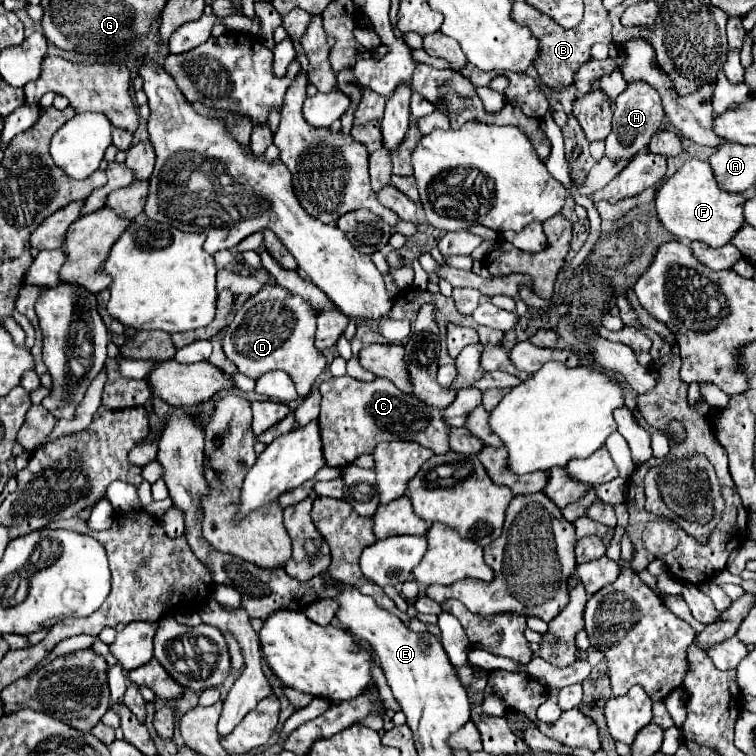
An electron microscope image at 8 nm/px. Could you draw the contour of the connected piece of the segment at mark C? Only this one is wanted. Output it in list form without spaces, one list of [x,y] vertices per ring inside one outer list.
[[[351,376],[329,378],[319,386],[323,396],[319,428],[323,442],[323,456],[327,466],[345,468],[359,456],[371,454],[375,444],[385,440],[411,440],[435,454],[445,454],[449,426],[441,418],[439,408],[431,408],[411,394],[401,392],[391,380],[375,378],[371,382],[353,380]]]

